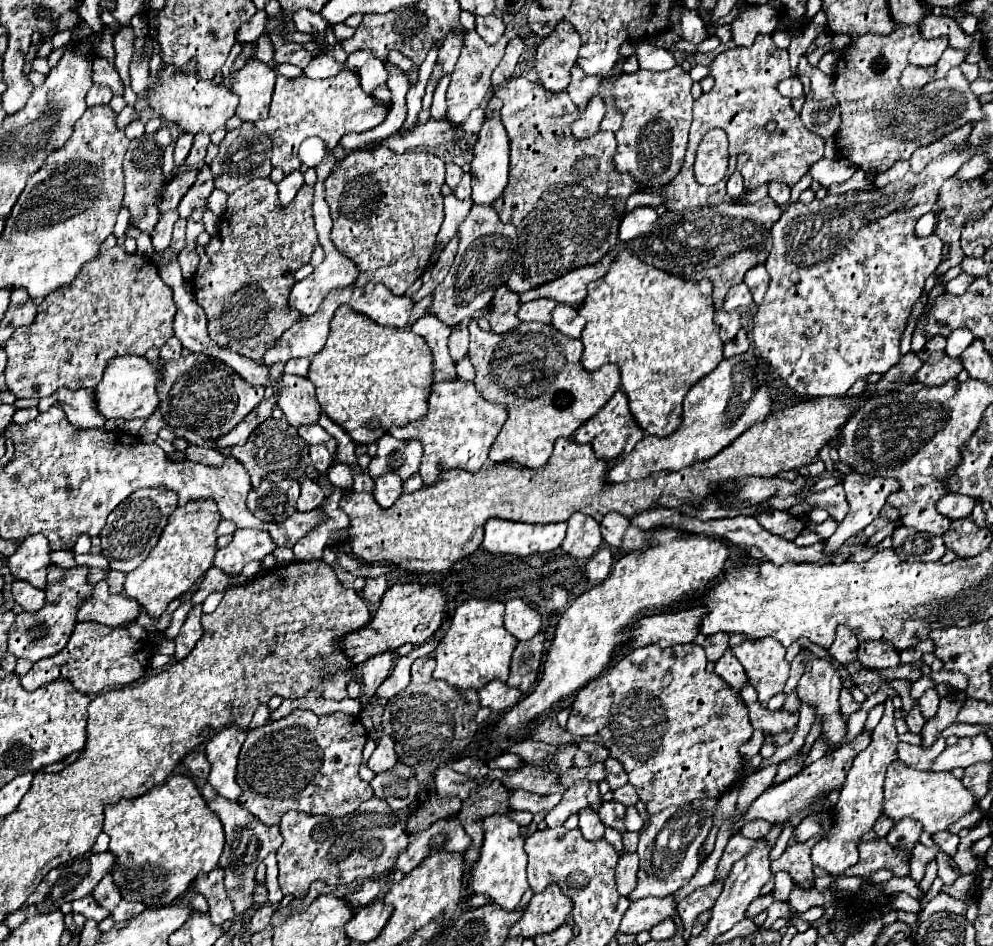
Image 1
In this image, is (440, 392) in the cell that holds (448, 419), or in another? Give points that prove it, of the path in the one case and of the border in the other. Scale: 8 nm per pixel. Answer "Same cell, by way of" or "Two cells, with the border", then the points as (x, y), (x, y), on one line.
Same cell, by way of (451, 403)

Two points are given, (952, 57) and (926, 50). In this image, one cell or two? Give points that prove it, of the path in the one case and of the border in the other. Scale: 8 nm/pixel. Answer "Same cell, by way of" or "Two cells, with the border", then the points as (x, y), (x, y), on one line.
Two cells, with the border (936, 65), (939, 62), (939, 59), (943, 56), (945, 49), (947, 49), (947, 47), (949, 46)

